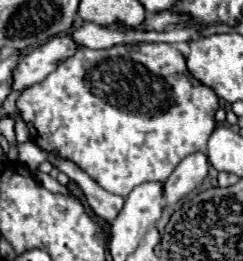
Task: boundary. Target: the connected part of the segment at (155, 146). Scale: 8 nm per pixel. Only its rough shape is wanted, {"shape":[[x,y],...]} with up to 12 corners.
{"shape":[[170,43],[78,47],[16,101],[128,197],[206,151],[218,97]]}

